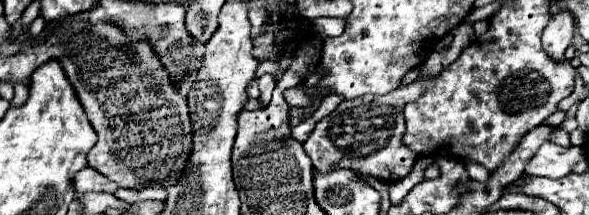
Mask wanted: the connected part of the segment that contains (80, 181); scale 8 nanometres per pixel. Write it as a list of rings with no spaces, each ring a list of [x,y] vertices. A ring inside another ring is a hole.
[[[83,168],[75,174],[75,190],[79,194],[83,192],[115,192],[119,186],[115,182],[111,182],[107,176],[103,176],[101,172],[93,170],[93,168]]]

